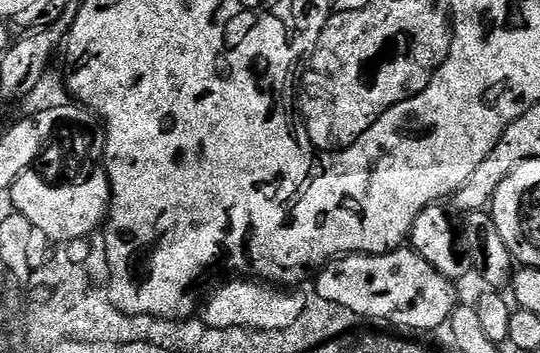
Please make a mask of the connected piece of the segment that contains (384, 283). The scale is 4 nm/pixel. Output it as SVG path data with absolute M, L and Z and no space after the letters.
M402 246L387 254L363 254L356 252L352 256L338 256L329 261L316 273L317 288L315 294L330 302L339 303L353 310L362 321L386 320L397 328L414 328L417 332L433 332L436 328L444 329L453 319L453 312L459 307L454 281L447 279L431 262L427 262L412 247Z

